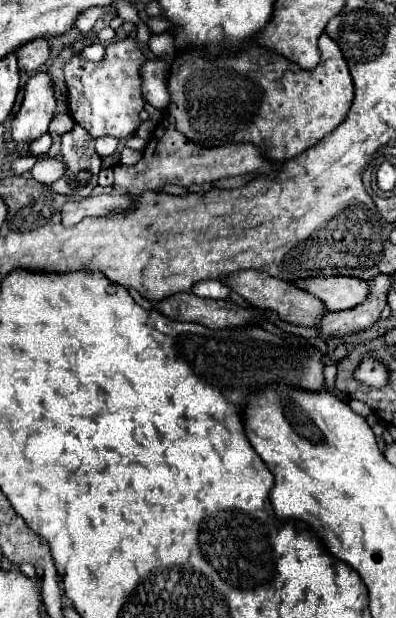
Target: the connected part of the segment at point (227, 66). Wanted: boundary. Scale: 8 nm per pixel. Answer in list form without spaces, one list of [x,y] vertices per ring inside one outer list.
[[[322,34],[318,46],[322,52],[322,62],[314,70],[304,70],[280,54],[270,54],[272,50],[260,44],[250,44],[236,56],[228,56],[224,52],[218,60],[202,60],[204,52],[200,48],[180,52],[168,76],[168,112],[174,116],[176,128],[186,138],[204,146],[228,144],[232,140],[252,142],[276,162],[286,162],[316,146],[320,138],[334,132],[340,122],[346,120],[348,108],[354,100],[354,82],[338,44],[328,34]]]

